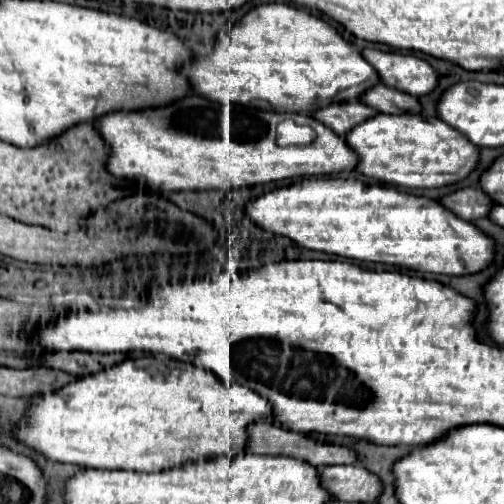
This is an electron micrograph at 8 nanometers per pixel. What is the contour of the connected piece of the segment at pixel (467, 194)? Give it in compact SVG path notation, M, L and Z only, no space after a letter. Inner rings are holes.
M461 188L441 200L445 208L455 212L463 220L479 220L487 218L487 212L495 206L495 202L481 188Z

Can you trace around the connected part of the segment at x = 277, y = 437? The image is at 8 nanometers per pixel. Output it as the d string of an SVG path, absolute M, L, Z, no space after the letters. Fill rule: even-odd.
M261 422L261 424L251 424L249 428L249 448L247 452L251 454L275 454L275 456L291 456L291 458L299 458L305 460L313 466L335 466L335 464L355 464L357 462L357 452L353 448L347 448L343 444L335 444L335 442L323 442L299 432L291 432L291 430L283 430L279 426L275 426L273 422Z

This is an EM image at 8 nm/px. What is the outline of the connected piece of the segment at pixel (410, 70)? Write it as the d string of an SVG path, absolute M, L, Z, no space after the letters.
M363 50L363 56L379 72L385 86L397 88L411 96L425 96L439 84L439 74L435 68L413 54Z

